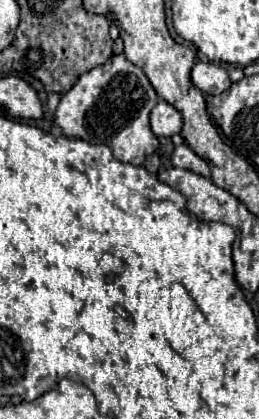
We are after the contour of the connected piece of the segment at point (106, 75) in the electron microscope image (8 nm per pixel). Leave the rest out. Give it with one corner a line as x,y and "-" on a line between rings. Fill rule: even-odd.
114,55
104,65
80,75
76,85
62,97
54,113
54,123
66,137
108,145
118,161
142,165
146,155
154,153
158,147
148,123
150,111
156,103
158,95
144,71
132,65
124,55

